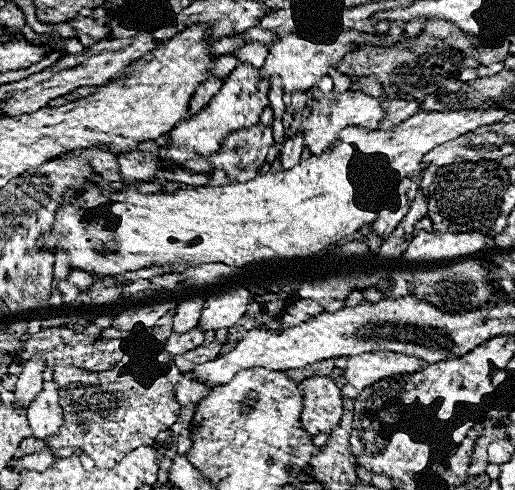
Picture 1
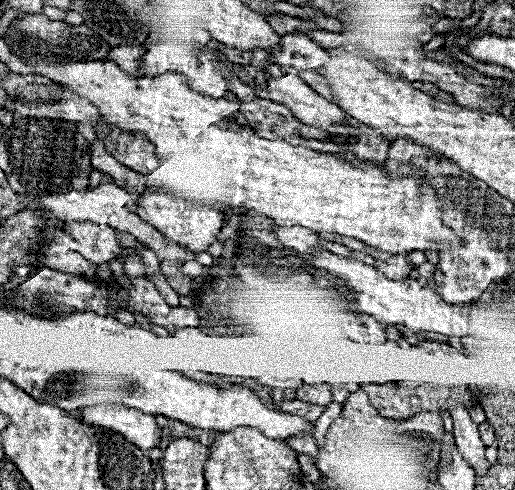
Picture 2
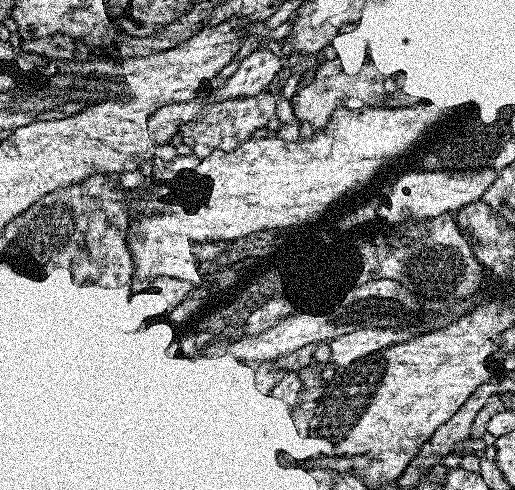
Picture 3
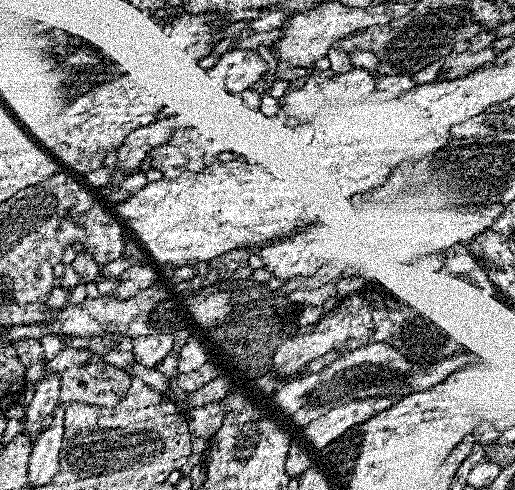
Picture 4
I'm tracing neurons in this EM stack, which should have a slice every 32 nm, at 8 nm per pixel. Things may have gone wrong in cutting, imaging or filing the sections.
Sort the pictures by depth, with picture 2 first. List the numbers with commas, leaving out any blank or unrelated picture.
2, 1, 4, 3

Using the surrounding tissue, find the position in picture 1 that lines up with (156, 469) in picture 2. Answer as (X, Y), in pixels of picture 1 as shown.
(347, 406)

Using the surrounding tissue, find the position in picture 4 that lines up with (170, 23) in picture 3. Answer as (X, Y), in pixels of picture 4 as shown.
(158, 8)

